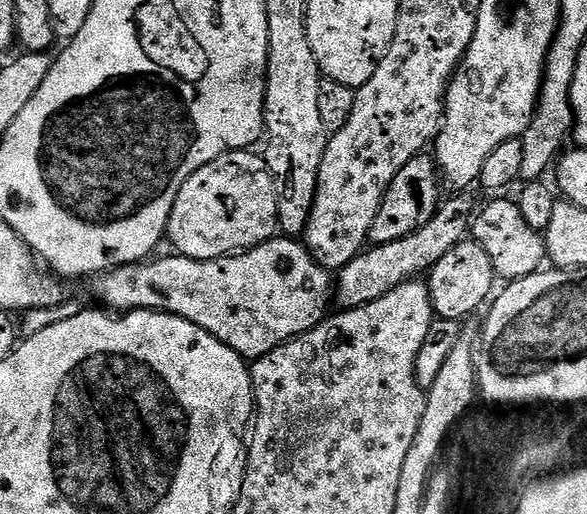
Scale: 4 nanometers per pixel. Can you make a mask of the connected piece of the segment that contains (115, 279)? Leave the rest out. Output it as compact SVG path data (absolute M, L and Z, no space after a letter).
M275 236L252 250L231 254L228 258L213 258L203 262L181 256L158 256L153 260L107 270L105 274L97 275L93 282L94 298L98 301L95 303L114 312L161 310L164 314L175 314L204 328L204 332L216 336L216 340L228 344L228 348L247 360L263 358L268 352L299 338L313 326L319 326L327 317L326 309L330 302L332 306L331 271L318 265L301 241L285 236Z

